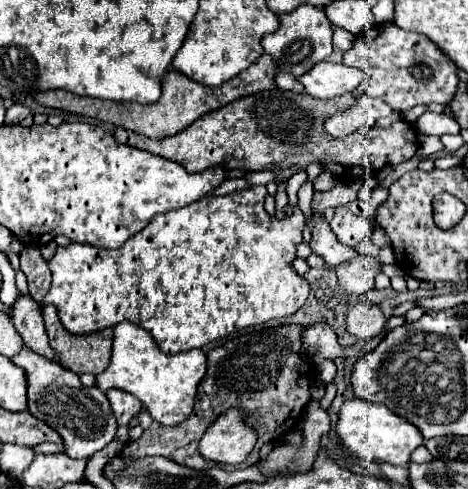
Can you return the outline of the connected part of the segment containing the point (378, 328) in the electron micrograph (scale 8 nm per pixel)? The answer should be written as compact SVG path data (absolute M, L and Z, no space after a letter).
M372 302L354 304L348 308L348 332L354 334L360 340L370 340L378 336L386 326L386 316L380 312L380 308Z

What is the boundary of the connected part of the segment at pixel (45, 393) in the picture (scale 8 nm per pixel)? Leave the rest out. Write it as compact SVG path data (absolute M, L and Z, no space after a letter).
M24 346L12 362L26 370L30 414L60 432L66 456L88 460L116 438L118 422L106 394L100 388L84 388L78 374L72 374L58 362L36 354L28 346Z

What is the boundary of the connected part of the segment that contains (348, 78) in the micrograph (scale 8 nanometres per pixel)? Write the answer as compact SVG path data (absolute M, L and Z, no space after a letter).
M320 62L310 72L298 78L304 86L304 92L312 98L336 98L346 92L354 92L356 86L364 80L364 74L356 68L348 68L344 64L332 64L332 62Z

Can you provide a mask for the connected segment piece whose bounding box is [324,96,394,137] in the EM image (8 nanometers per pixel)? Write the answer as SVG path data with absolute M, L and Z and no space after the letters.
M360 96L349 109L328 118L324 128L334 137L347 136L360 127L372 128L378 118L390 116L392 112L394 110L384 100Z

